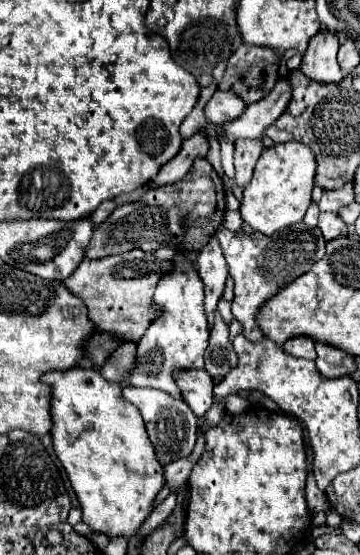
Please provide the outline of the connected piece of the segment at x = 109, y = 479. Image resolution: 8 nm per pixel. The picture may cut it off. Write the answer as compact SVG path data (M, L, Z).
M73 367L69 371L49 371L41 377L43 383L51 385L51 415L53 415L53 447L67 471L71 487L81 503L83 523L87 523L93 531L113 537L131 539L139 535L141 525L153 511L153 503L157 493L165 485L163 465L157 461L155 449L145 433L145 425L141 421L141 413L137 407L129 405L121 397L121 387L117 383L109 383L97 369L91 367Z

